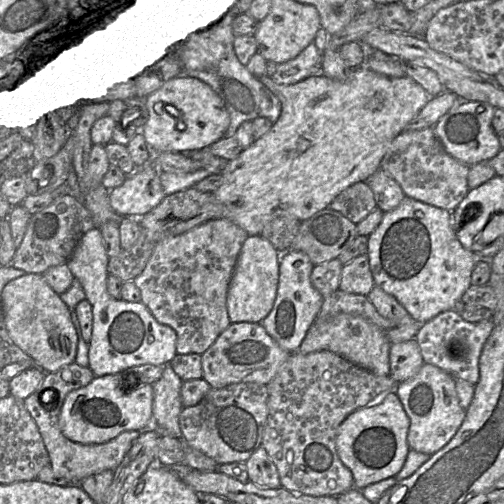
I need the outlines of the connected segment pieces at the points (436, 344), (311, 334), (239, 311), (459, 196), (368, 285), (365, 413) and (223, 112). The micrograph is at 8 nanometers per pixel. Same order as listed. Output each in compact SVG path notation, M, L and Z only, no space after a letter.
M455 310L440 313L423 324L415 337L420 347L423 361L461 379L476 385L480 380L479 360L483 347L491 335L495 324L493 320L469 322Z
M341 313L326 322L315 320L298 352L308 354L328 350L378 376L388 376L390 374L389 353L391 345L385 333L375 324L360 316Z
M260 235L248 236L244 241L227 292L227 312L231 323L261 323L273 308L279 282L277 249Z
M433 128L403 131L386 151L380 169L391 176L404 194L425 204L454 211L468 194L470 166L452 157L443 147Z
M367 253L343 266L338 290L368 296L374 285Z
M395 391L384 394L379 400L357 409L341 423L336 435L336 450L342 463L351 471L354 488L362 490L366 486L394 477L402 469L410 451L407 437L410 419Z
M183 73L167 80L158 89L145 96L145 104L147 119L140 131L149 149L149 159L152 154L161 152L188 152L208 147L224 137L230 124L230 115L219 95L199 78Z

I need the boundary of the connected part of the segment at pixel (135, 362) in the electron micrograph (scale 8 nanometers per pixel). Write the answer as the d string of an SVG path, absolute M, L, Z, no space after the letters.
M99 227L83 234L67 265L77 278L92 306L93 328L89 342L89 368L96 377L123 373L129 368L152 364L168 365L176 353L176 332L159 323L142 302L112 297L107 290L108 260Z

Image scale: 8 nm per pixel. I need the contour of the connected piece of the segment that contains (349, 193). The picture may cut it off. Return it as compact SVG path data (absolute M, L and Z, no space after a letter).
M367 182L355 183L341 192L329 205L351 222L358 224L377 207Z

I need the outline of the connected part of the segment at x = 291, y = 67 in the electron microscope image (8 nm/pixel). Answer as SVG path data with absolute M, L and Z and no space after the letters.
M311 42L295 58L277 64L277 69L270 78L281 85L295 84L310 76L321 74L321 66L322 54Z

